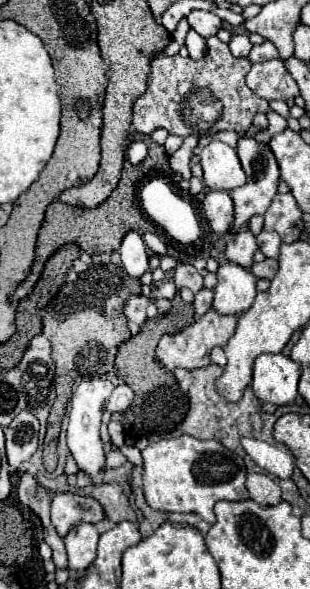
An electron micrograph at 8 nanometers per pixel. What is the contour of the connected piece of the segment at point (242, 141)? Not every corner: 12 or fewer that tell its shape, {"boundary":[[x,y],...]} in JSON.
{"boundary":[[239,138],[247,184],[231,190],[235,228],[265,214],[279,166],[267,144]]}

